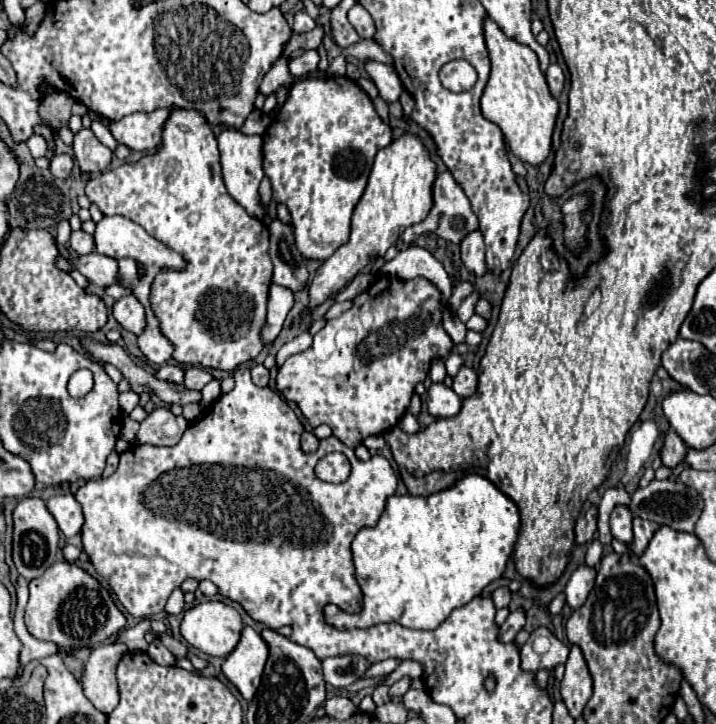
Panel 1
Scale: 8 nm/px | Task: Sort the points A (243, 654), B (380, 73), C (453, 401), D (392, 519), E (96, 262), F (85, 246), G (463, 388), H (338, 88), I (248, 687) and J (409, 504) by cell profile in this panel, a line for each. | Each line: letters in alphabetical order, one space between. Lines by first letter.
A I
B
C
D J
E
F
G
H

